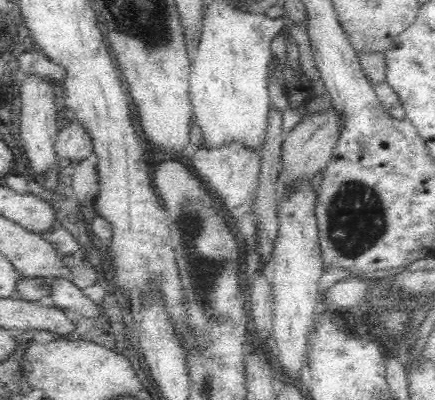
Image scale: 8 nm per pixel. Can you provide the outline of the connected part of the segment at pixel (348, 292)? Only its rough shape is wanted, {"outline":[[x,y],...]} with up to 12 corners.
{"outline":[[349,277],[329,288],[326,303],[342,312],[367,298],[367,284]]}

